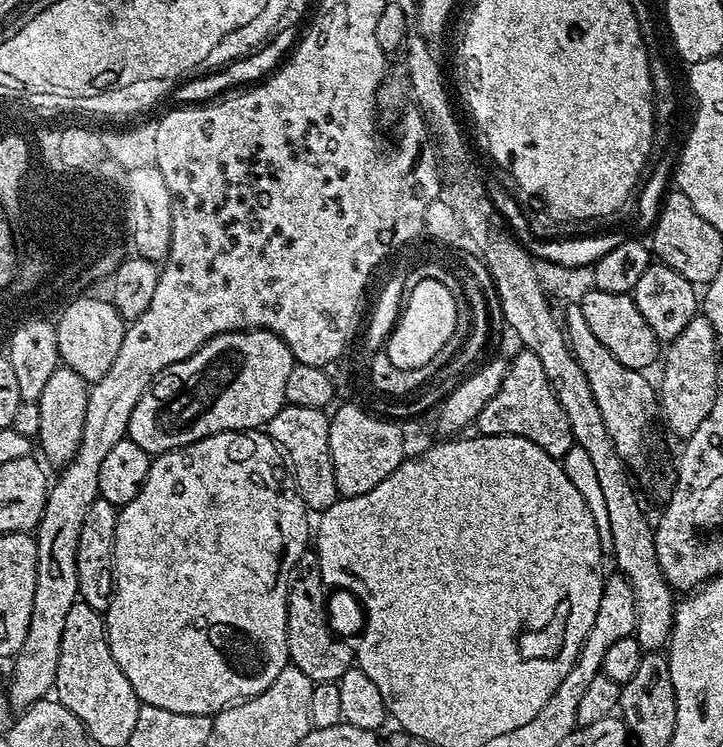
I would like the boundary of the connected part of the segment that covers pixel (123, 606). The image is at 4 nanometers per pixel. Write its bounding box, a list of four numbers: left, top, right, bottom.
[103,430,310,717]

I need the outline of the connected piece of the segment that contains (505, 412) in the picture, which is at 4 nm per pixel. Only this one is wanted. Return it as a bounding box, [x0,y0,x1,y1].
[479,350,574,458]

